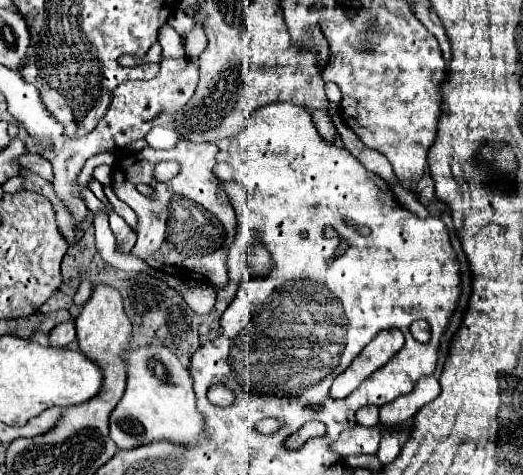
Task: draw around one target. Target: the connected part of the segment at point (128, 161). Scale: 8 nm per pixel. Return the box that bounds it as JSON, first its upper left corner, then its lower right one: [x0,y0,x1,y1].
[113,140,237,288]

